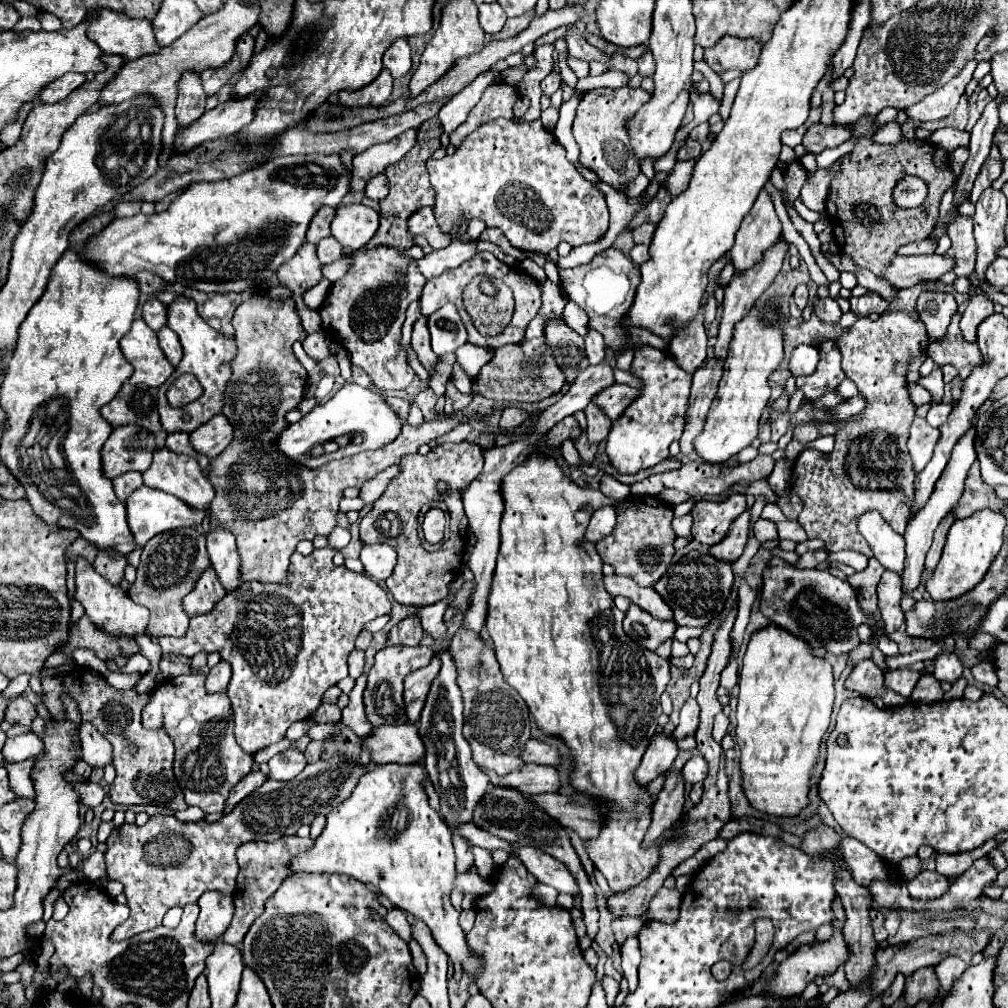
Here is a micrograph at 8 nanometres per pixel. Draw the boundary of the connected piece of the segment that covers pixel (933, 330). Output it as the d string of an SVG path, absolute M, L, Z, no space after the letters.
M923 291L917 301L919 319L927 327L929 341L939 341L947 333L953 313L957 311L957 303L951 295L941 291Z

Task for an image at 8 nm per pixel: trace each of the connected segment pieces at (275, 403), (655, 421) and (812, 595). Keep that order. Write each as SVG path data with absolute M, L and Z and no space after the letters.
M251 297L237 307L231 323L235 327L237 355L231 363L233 375L231 383L227 383L221 413L233 425L235 439L223 455L211 461L209 481L215 487L215 499L209 505L209 509L213 509L211 529L225 527L235 535L243 581L285 583L295 545L303 539L315 539L317 535L329 535L333 531L339 501L347 487L361 489L365 481L373 479L385 467L399 463L403 455L417 453L423 443L453 431L467 419L451 415L441 421L423 423L419 429L403 425L393 443L325 463L317 469L291 463L285 455L279 455L275 439L279 431L289 425L285 415L297 409L307 389L307 371L291 349L295 341L307 337L299 315L295 315L295 301Z
M635 347L631 373L643 383L639 399L623 411L607 435L607 455L619 473L637 473L669 457L669 445L683 433L691 389L691 373L683 371L671 353L653 347Z
M771 559L763 571L761 611L773 625L785 627L791 635L807 641L811 647L823 647L831 655L845 655L859 647L859 625L875 627L871 615L863 615L853 587L831 575L827 569L797 569L783 559Z

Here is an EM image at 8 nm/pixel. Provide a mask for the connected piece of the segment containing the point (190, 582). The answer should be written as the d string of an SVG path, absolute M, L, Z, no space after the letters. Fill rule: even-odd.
M195 527L165 531L155 535L151 541L147 541L141 553L141 563L137 567L137 579L129 587L129 597L151 611L151 621L147 627L149 635L181 637L187 631L189 615L181 609L181 599L189 591L193 591L201 573L209 565L211 563L207 559L205 535Z

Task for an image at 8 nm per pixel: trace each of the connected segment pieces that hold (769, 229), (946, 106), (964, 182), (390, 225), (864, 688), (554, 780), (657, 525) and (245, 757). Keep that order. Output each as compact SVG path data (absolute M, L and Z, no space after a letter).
M763 189L753 209L743 219L741 229L737 231L735 245L731 249L731 259L735 269L745 271L753 267L761 259L763 251L779 239L779 235L781 235L781 223L777 219L769 191Z
M971 61L963 67L963 71L959 71L959 75L955 79L951 79L949 83L945 83L943 87L939 87L939 91L927 95L925 99L921 99L919 103L903 109L907 117L915 119L915 121L937 121L947 117L959 103L963 91L965 91L965 83L963 83L963 75L973 75L977 67L977 61Z
M991 99L989 105L985 107L981 119L977 121L977 125L973 127L971 131L971 143L969 143L969 159L965 161L963 165L963 171L955 183L955 195L953 195L953 205L949 209L949 213L945 215L945 225L943 227L935 227L933 233L929 235L931 241L939 241L947 227L951 225L951 219L955 217L955 213L959 213L959 205L969 197L971 193L971 187L973 187L973 181L981 169L981 165L985 163L985 159L989 157L989 151L991 151L991 141L993 141L993 135L995 135L995 129L997 129L997 123L999 123L999 115L997 115L997 101Z
M431 119L427 123L423 123L419 129L417 129L417 143L415 147L395 165L389 165L385 169L385 177L389 181L389 195L379 203L381 205L381 227L379 231L375 233L375 237L371 239L371 243L367 247L377 247L381 243L389 245L389 247L397 247L397 249L409 249L413 247L413 235L407 231L407 219L421 207L433 207L435 205L435 191L429 183L429 173L427 173L427 167L425 167L425 161L441 147L441 137L443 133L443 127L441 127L441 121L439 119Z
M871 659L859 661L855 665L855 669L845 679L845 689L855 691L855 693L859 693L861 697L867 697L867 699L881 697L887 707L893 707L893 705L899 707L899 705L909 701L909 699L897 695L895 691L885 689L885 685L883 685L883 671Z
M523 765L523 767L517 767L515 771L511 771L511 775L497 775L495 771L487 771L487 769L481 769L483 773L487 773L489 781L495 785L495 787L515 787L517 791L523 791L523 795L539 795L539 793L555 793L559 789L559 775L555 771L555 767L551 765Z
M629 495L629 507L615 507L617 509L617 525L611 535L597 541L597 551L603 563L613 565L617 575L631 577L641 587L653 587L659 577L667 571L675 549L675 531L671 527L673 521L673 507L665 503L661 497L649 495Z
M193 673L177 675L171 679L165 679L161 685L157 685L149 695L147 705L143 707L141 723L147 729L165 729L167 735L173 739L175 779L179 781L179 787L183 789L185 801L189 805L201 807L205 813L221 813L231 787L235 787L247 773L251 773L253 757L239 747L239 743L235 741L235 735L233 735L231 701L227 699L225 693L207 693L203 675L193 675Z

